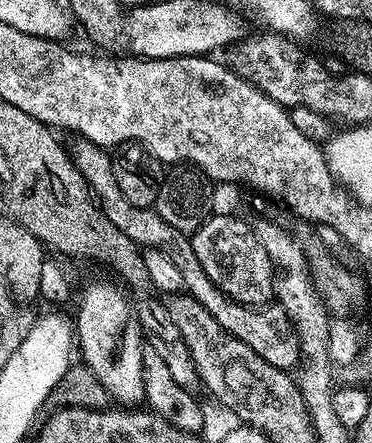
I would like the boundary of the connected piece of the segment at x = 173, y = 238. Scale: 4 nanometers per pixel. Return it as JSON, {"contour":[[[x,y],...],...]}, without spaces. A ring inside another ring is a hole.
{"contour":[[[81,139],[79,143],[76,152],[74,151],[76,168],[94,193],[104,216],[110,218],[110,222],[114,222],[114,226],[118,226],[118,230],[122,230],[122,234],[126,234],[126,238],[139,244],[141,249],[167,253],[170,262],[174,262],[174,266],[178,266],[178,270],[182,270],[184,292],[191,299],[197,300],[214,317],[214,322],[218,322],[218,326],[222,326],[222,330],[234,334],[234,338],[238,338],[238,342],[246,342],[246,346],[250,346],[250,350],[254,350],[254,354],[258,354],[258,358],[266,358],[266,362],[270,362],[270,366],[285,370],[295,369],[300,357],[300,350],[292,324],[288,321],[288,315],[278,306],[253,306],[240,304],[238,301],[230,299],[208,277],[206,270],[202,270],[202,262],[198,262],[198,257],[194,254],[194,246],[189,233],[174,230],[174,226],[170,226],[170,222],[162,222],[155,207],[130,206],[130,202],[126,202],[125,196],[122,195],[122,190],[118,190],[118,178],[114,178],[116,164],[108,157],[111,155],[105,149],[86,139]]]}

